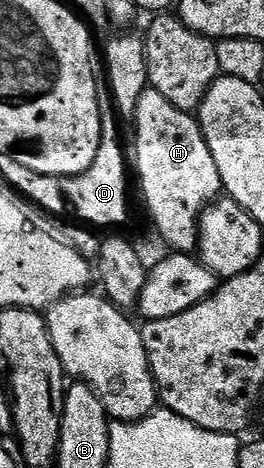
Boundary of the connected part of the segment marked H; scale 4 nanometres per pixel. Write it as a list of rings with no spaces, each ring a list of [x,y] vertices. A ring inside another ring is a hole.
[[[151,87],[139,95],[139,107],[135,107],[131,125],[137,128],[137,177],[141,180],[141,193],[145,196],[149,217],[158,235],[170,245],[170,250],[192,254],[197,248],[197,227],[202,213],[223,193],[219,167],[215,167],[215,159],[211,155],[211,147],[207,147],[207,139],[203,139],[201,125],[193,113],[179,111],[175,103],[167,103],[167,99]]]

